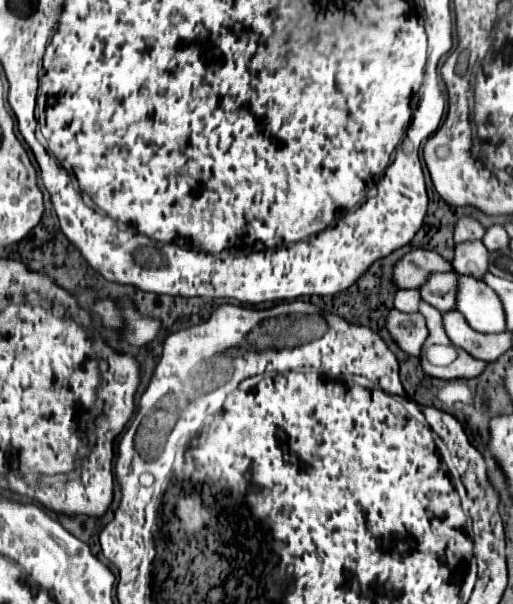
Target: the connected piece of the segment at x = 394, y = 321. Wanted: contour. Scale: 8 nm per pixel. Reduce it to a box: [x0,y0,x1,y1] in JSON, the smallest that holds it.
[387,309,429,355]

